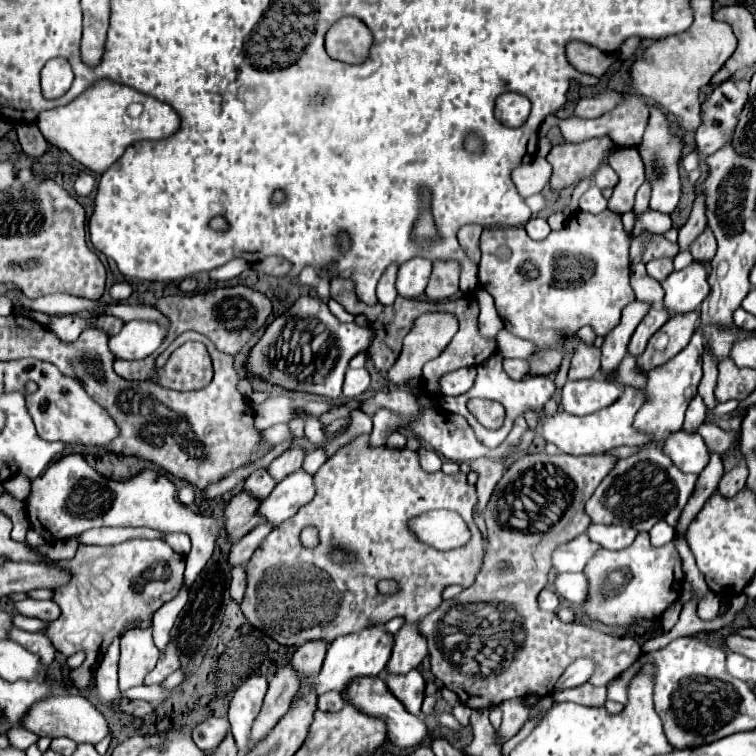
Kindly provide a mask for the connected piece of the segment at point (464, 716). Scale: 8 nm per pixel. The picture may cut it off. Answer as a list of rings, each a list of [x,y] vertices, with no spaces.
[[[460,703],[452,709],[452,714],[462,726],[466,727],[469,725],[472,709]]]

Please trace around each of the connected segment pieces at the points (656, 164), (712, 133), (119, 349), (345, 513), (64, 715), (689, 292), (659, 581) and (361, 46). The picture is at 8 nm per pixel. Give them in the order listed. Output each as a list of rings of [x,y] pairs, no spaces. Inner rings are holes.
[[[651,108],[651,118],[649,118],[649,128],[645,130],[645,136],[643,136],[643,142],[639,144],[639,152],[645,160],[645,172],[647,172],[647,178],[653,182],[653,192],[651,192],[651,208],[653,210],[659,210],[659,212],[665,212],[665,214],[671,214],[677,204],[679,204],[679,198],[681,198],[681,190],[683,190],[683,184],[681,184],[681,178],[679,178],[679,158],[681,158],[681,140],[677,136],[671,134],[671,128],[669,128],[669,122],[665,120],[665,116],[661,114],[659,108]]]
[[[725,80],[713,88],[711,96],[701,104],[703,124],[695,136],[701,154],[709,156],[729,144],[745,100],[747,94],[741,92],[733,80]]]
[[[133,320],[125,323],[119,334],[111,336],[109,350],[123,360],[141,360],[153,354],[167,338],[169,328],[151,321]]]
[[[359,434],[317,470],[315,484],[315,498],[263,540],[247,568],[249,584],[241,610],[255,628],[265,628],[267,636],[281,636],[283,646],[301,646],[315,638],[331,642],[341,634],[383,626],[395,616],[415,622],[441,606],[441,594],[447,586],[459,584],[469,588],[479,574],[485,544],[473,520],[473,506],[477,504],[475,488],[467,484],[467,476],[463,472],[455,476],[445,472],[429,474],[421,468],[417,452],[409,448],[371,446],[369,434]],[[439,508],[453,510],[467,522],[471,540],[465,546],[439,552],[411,536],[409,520]],[[309,526],[319,532],[319,548],[305,548],[301,544],[301,532]],[[331,546],[343,546],[355,552],[357,564],[333,564],[327,558]],[[285,564],[313,564],[313,568],[321,568],[321,572],[333,580],[333,588],[337,588],[337,596],[341,596],[341,600],[337,600],[337,612],[333,612],[333,616],[325,616],[317,628],[273,632],[273,628],[261,620],[261,584],[265,584],[265,576],[269,576],[273,568],[285,568]],[[381,578],[395,578],[401,590],[393,596],[381,596],[377,592],[377,582]]]
[[[81,694],[51,696],[49,700],[45,700],[45,704],[37,704],[37,708],[33,708],[29,716],[25,716],[25,728],[35,732],[37,736],[49,736],[49,738],[67,736],[77,744],[97,744],[107,734],[111,734],[107,718]]]
[[[693,260],[683,270],[673,270],[663,282],[665,300],[663,306],[671,310],[671,314],[683,314],[697,310],[701,302],[709,294],[709,266]]]
[[[639,532],[635,542],[619,552],[599,548],[597,554],[585,566],[585,574],[593,584],[593,600],[583,606],[585,614],[593,620],[601,620],[607,626],[633,626],[635,618],[659,618],[667,606],[679,600],[683,570],[681,558],[673,544],[665,548],[653,548],[649,534]]]
[[[345,16],[329,28],[325,36],[325,50],[335,60],[357,64],[367,58],[371,40],[373,36],[369,28],[359,18]]]

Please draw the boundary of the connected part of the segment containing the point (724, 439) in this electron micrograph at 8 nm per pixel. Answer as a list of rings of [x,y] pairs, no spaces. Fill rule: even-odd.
[[[704,422],[697,428],[697,434],[701,434],[705,444],[709,446],[709,450],[715,450],[719,452],[721,456],[725,454],[725,450],[731,448],[731,444],[735,442],[737,434],[727,434],[725,430],[713,426],[711,422]]]

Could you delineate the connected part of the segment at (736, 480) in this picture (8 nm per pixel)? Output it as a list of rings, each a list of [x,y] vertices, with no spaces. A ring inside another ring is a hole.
[[[741,462],[741,464],[735,466],[731,472],[723,474],[717,490],[719,490],[723,496],[735,496],[739,490],[745,488],[745,480],[747,480],[747,466]]]

